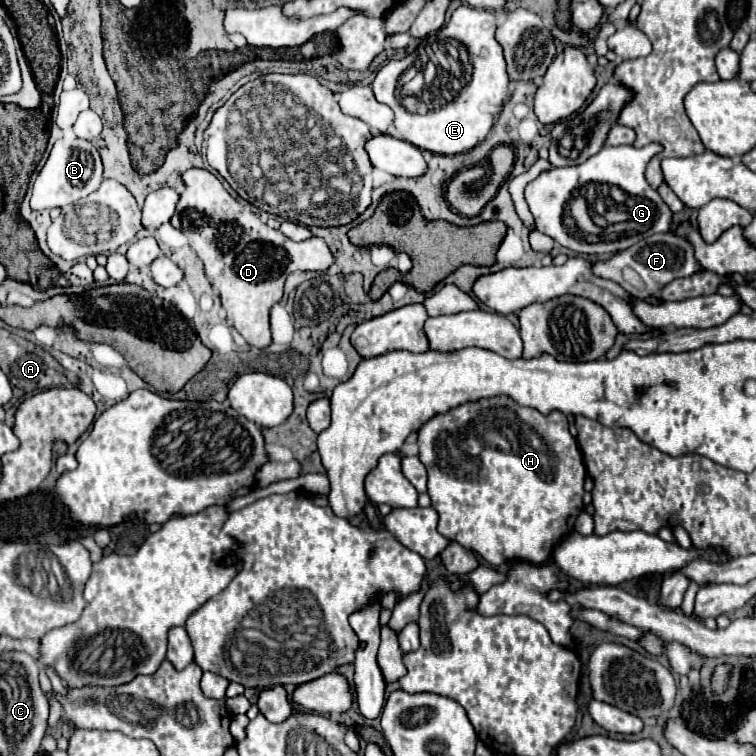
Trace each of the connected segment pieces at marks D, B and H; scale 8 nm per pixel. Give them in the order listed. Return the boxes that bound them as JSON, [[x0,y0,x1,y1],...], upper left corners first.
[[171,168,333,348],[31,138,103,210],[419,396,585,566]]

